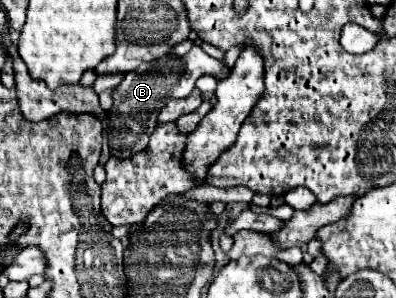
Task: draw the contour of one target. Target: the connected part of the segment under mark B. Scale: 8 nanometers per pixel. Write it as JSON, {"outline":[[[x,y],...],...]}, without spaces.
{"outline":[[[192,47],[188,55],[184,57],[162,57],[152,63],[142,63],[138,69],[130,71],[124,75],[122,83],[114,89],[114,105],[108,111],[108,145],[110,145],[110,155],[116,157],[132,157],[134,153],[142,151],[148,145],[148,139],[154,131],[156,125],[156,109],[166,105],[170,99],[186,99],[198,77],[202,75],[212,75],[218,79],[228,77],[230,69],[224,67],[222,61],[212,59],[206,55],[200,47]]]}

